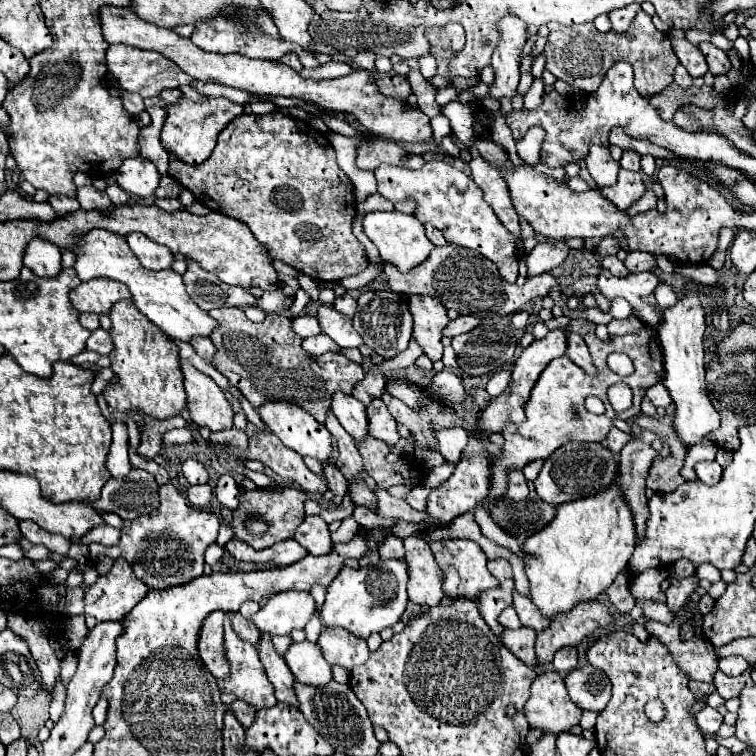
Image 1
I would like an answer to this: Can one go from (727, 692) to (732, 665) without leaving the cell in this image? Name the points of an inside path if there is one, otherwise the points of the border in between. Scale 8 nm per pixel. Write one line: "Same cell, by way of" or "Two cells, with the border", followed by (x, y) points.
Two cells, with the border (719, 671), (724, 672), (727, 676), (732, 677), (741, 676), (741, 674), (743, 674)

